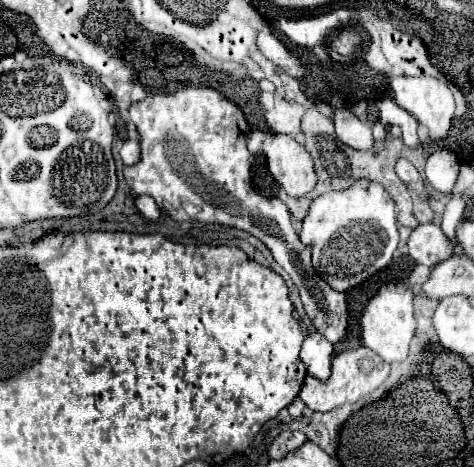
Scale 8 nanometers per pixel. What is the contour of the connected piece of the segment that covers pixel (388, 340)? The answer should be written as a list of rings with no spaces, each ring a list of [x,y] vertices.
[[[388,282],[384,284],[374,300],[366,306],[362,316],[362,342],[376,354],[380,354],[386,362],[406,360],[410,340],[416,332],[416,320],[414,320],[414,294],[412,288],[404,282]]]

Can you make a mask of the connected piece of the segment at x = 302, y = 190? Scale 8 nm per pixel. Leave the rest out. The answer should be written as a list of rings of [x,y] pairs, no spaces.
[[[256,130],[248,136],[248,150],[250,152],[264,152],[270,174],[290,196],[306,196],[308,192],[314,190],[314,186],[318,182],[314,162],[310,158],[308,150],[302,144],[298,144],[294,138],[284,136],[284,134],[272,134],[272,132]]]

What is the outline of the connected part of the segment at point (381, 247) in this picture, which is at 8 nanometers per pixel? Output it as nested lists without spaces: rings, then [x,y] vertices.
[[[360,180],[342,192],[324,194],[312,202],[302,222],[300,240],[312,248],[312,266],[316,272],[334,290],[344,292],[390,264],[398,246],[394,200],[380,184],[368,180]]]

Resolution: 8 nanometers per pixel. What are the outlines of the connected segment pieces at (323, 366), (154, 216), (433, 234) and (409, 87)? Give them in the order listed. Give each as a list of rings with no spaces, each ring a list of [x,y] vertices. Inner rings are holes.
[[[310,330],[300,350],[300,358],[304,360],[308,374],[316,376],[318,380],[326,380],[330,376],[332,350],[332,344],[318,330]]]
[[[138,196],[136,198],[136,206],[138,210],[148,218],[148,220],[158,220],[160,218],[160,208],[156,206],[152,196]]]
[[[420,224],[408,238],[410,258],[416,264],[432,266],[454,254],[454,244],[446,240],[444,232],[436,224]]]
[[[418,78],[418,84],[404,84],[410,80],[390,80],[396,104],[428,128],[432,142],[444,140],[454,118],[454,96],[450,88],[436,78]]]

